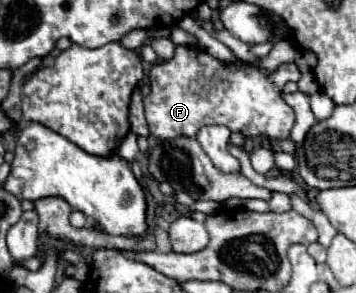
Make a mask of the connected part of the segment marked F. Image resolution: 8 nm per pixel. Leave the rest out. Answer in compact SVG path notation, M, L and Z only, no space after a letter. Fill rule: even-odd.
M176 47L176 55L170 61L162 61L156 63L150 71L150 95L144 99L144 107L146 107L146 121L150 127L150 133L158 139L170 139L170 137L196 137L198 129L202 129L204 125L226 125L232 131L240 131L246 137L262 137L262 145L270 147L270 143L274 139L286 139L290 135L290 129L294 125L294 111L288 103L282 101L280 91L284 87L284 83L288 81L297 82L300 79L300 71L294 63L285 63L280 65L278 71L274 75L264 75L258 69L252 67L244 67L240 63L236 65L224 65L222 61L214 59L212 55L208 55L206 51L202 51L200 47ZM208 85L214 85L214 91L206 91ZM216 91L224 91L224 95L216 95L216 103L210 101L210 97Z

